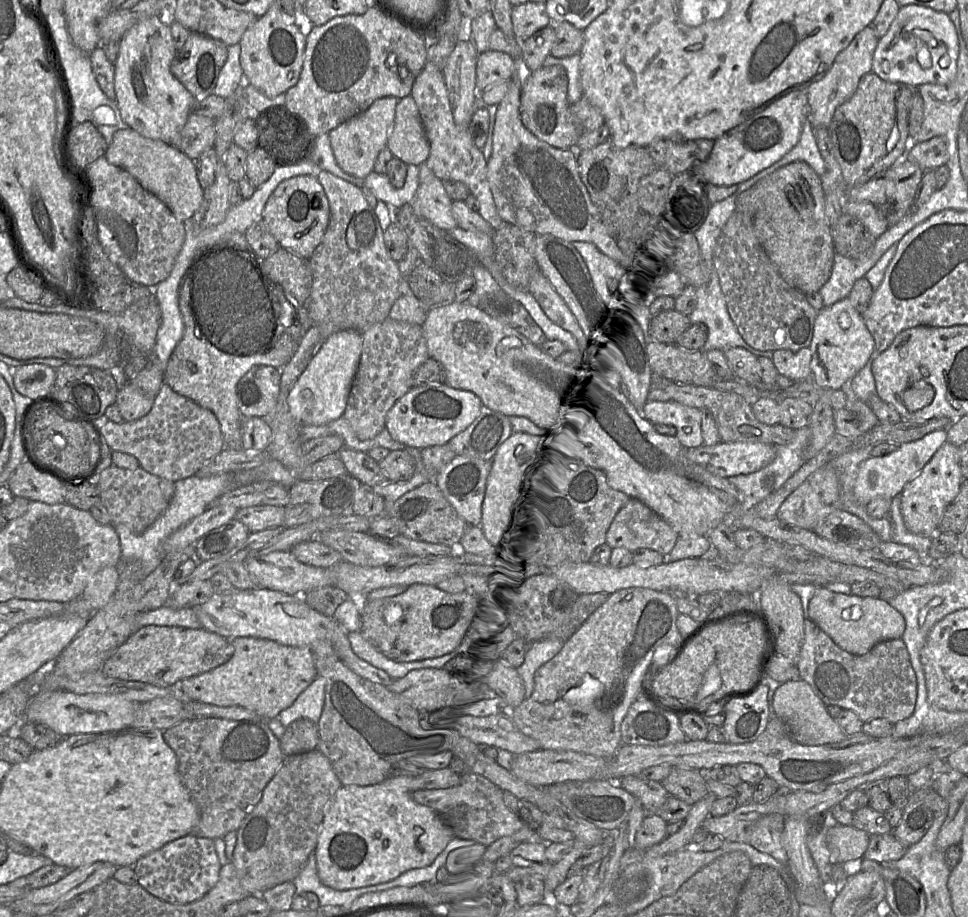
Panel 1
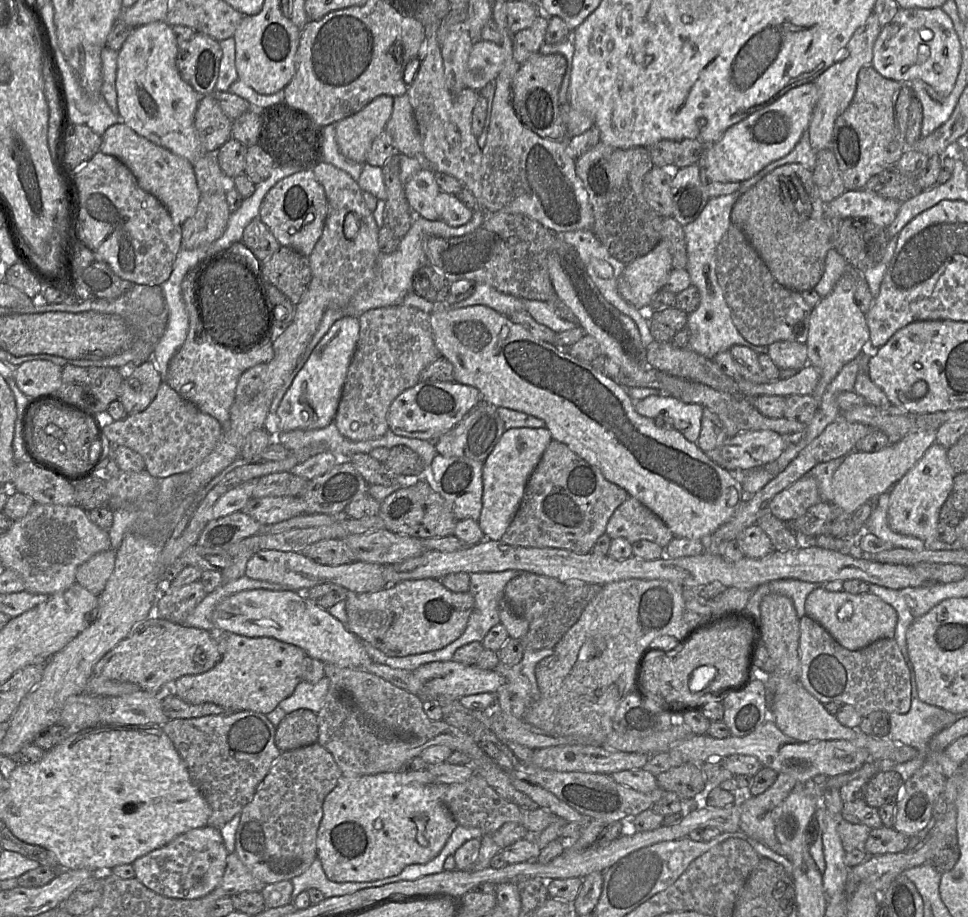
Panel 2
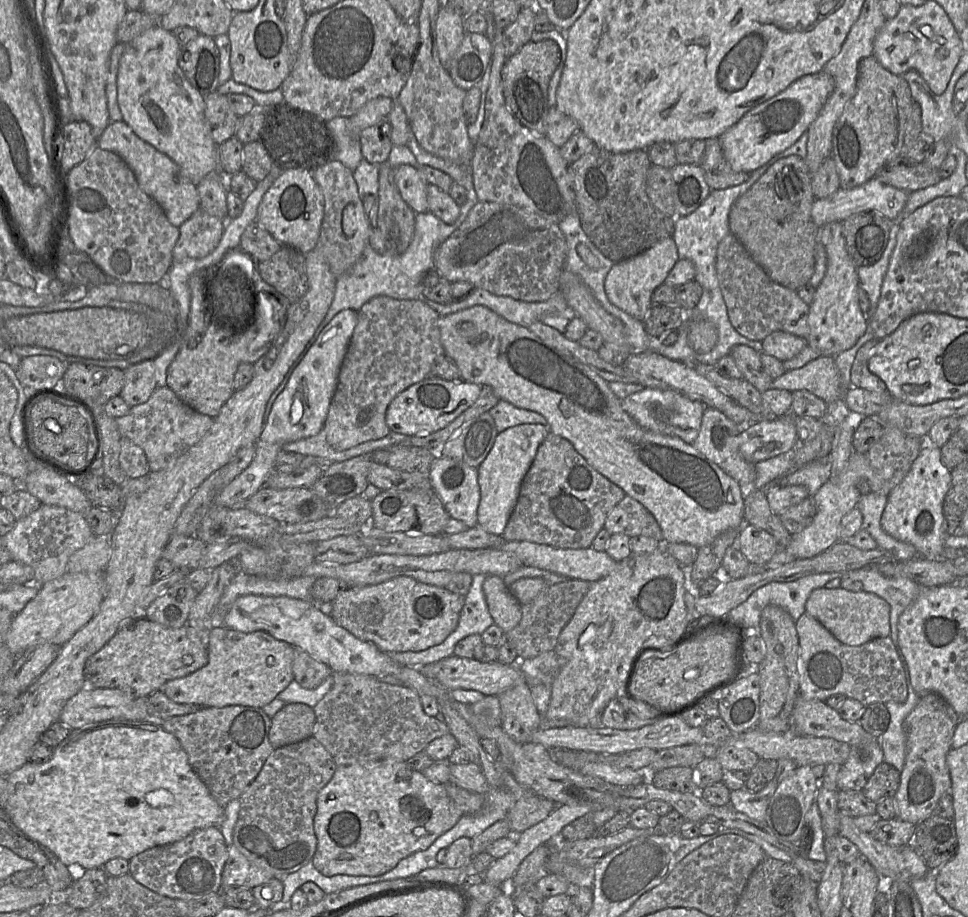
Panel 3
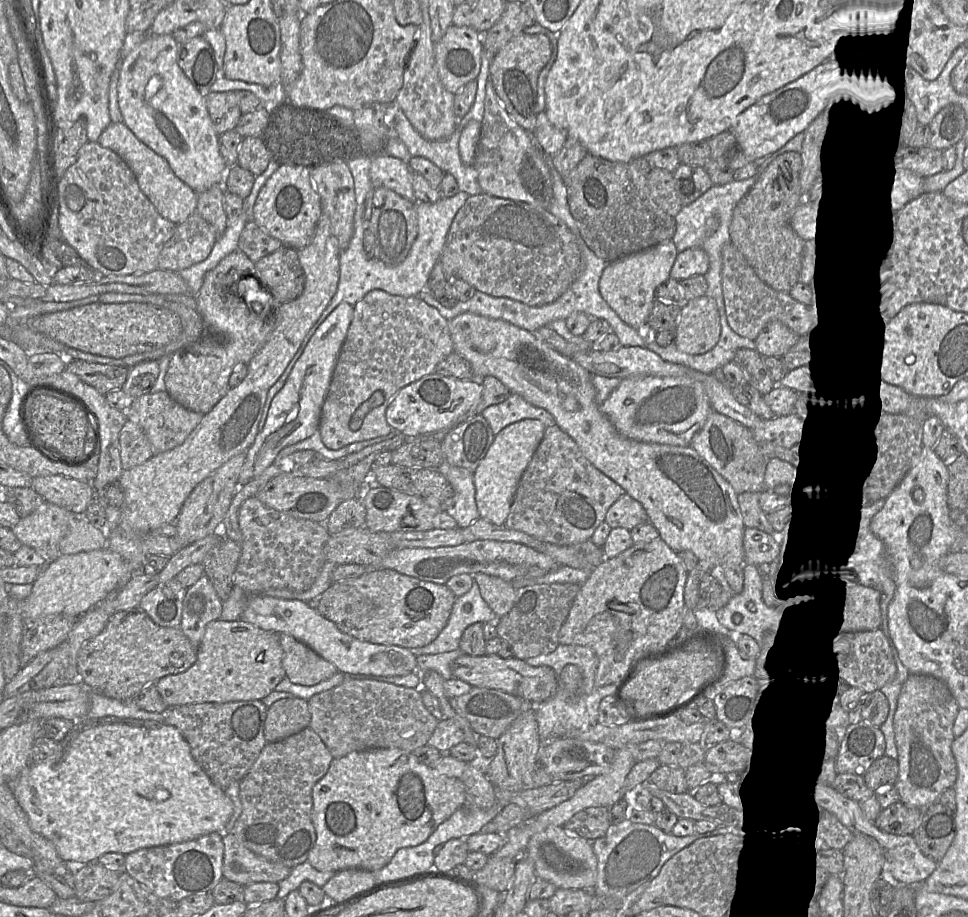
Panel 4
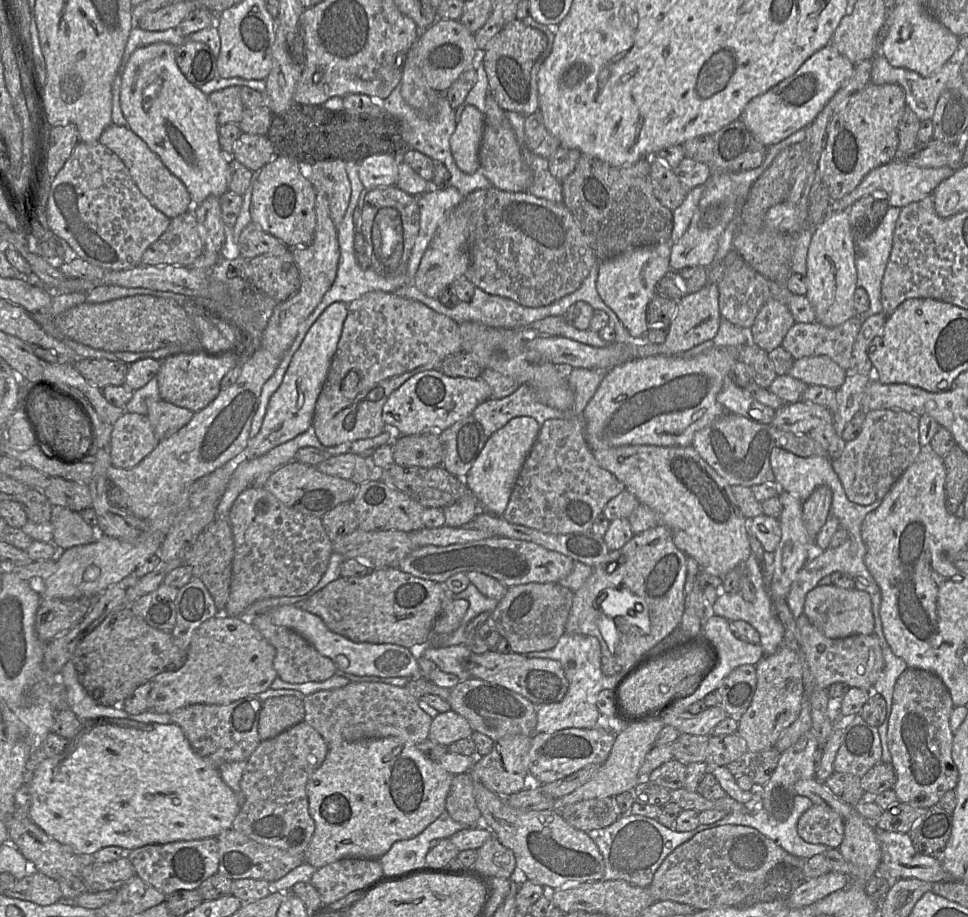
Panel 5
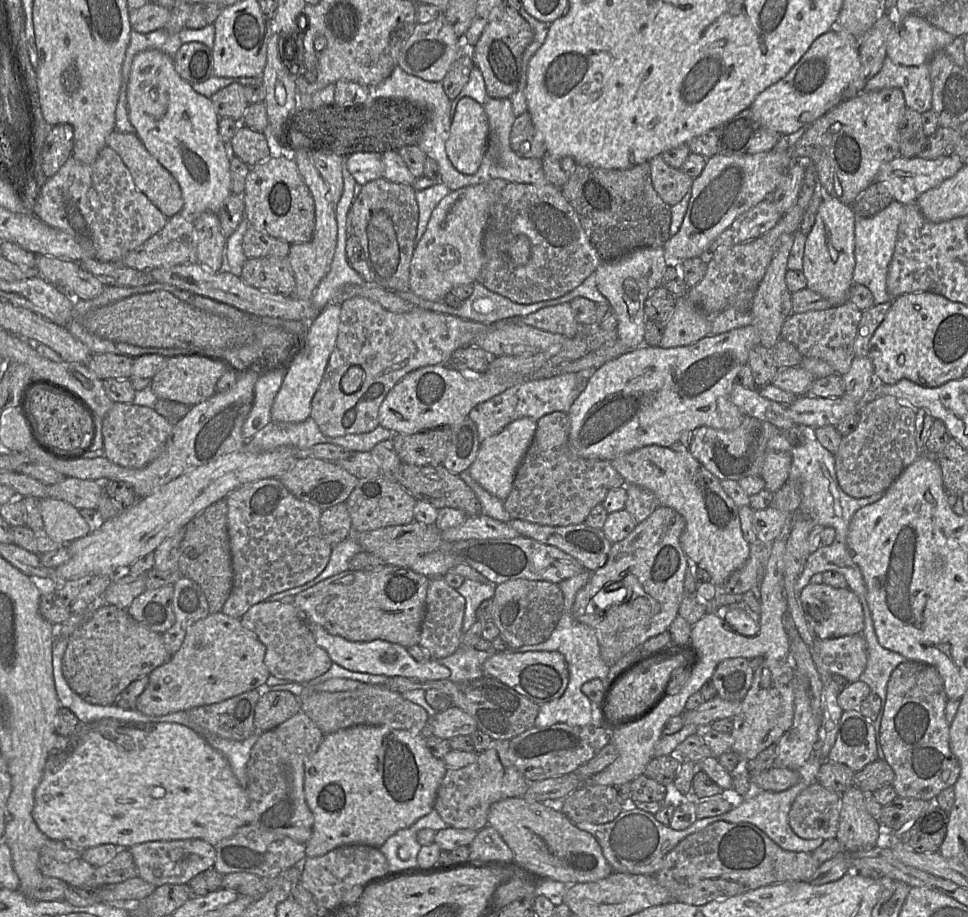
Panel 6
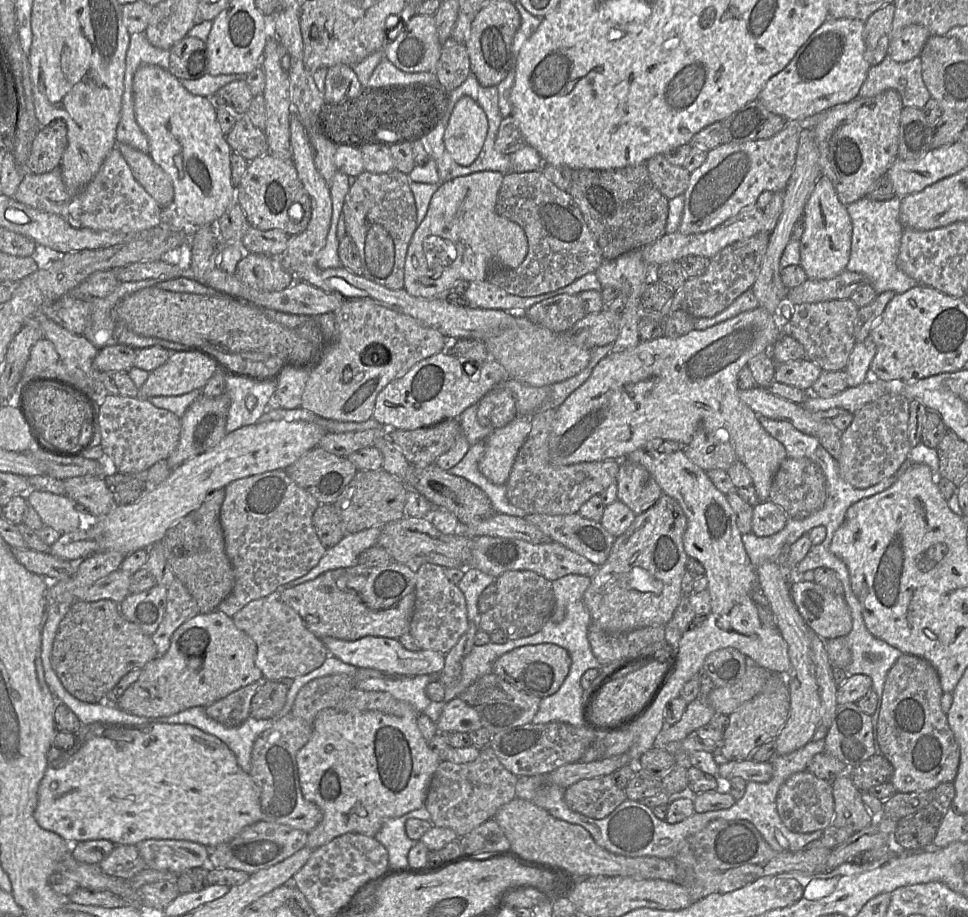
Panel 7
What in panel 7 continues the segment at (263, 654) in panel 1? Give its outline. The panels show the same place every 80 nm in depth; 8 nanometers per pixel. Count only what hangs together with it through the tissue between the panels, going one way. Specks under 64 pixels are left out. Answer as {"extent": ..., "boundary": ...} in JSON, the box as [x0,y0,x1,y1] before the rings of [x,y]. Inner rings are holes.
{"extent":[116,610,263,717],"boundary":[[[218,610],[199,613],[175,630],[164,655],[156,657],[140,669],[139,678],[124,691],[116,706],[140,717],[165,717],[196,706],[206,707],[244,686],[263,680],[263,674],[255,663],[256,656],[256,643],[237,628],[231,617]]]}

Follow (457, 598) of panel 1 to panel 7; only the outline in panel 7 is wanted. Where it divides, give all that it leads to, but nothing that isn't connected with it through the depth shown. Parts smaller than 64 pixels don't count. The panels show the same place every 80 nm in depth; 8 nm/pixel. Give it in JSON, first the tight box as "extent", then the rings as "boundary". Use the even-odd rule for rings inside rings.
{"extent":[279,562,415,641],"boundary":[[[392,562],[384,566],[352,567],[329,570],[313,580],[283,589],[279,600],[293,608],[306,627],[319,639],[325,636],[354,641],[366,636],[399,639],[410,631],[415,605],[415,573],[405,564]]]}

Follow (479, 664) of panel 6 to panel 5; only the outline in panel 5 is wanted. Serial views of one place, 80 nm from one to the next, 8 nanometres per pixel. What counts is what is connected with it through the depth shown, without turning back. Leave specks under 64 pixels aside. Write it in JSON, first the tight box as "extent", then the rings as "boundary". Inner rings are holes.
{"extent":[422,645,472,681],"boundary":[[[455,645],[427,648],[422,657],[434,662],[441,671],[456,675],[460,681],[466,681],[472,677],[464,668],[464,660],[471,654],[472,652],[466,645]]]}

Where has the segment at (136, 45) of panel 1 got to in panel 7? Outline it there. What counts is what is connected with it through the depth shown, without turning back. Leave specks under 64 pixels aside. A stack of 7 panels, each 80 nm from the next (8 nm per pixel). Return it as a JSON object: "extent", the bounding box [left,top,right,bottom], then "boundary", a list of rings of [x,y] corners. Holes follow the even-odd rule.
{"extent":[132,64,235,234],"boundary":[[[150,64],[141,65],[137,69],[133,77],[132,91],[136,122],[148,139],[150,157],[172,181],[172,209],[180,218],[183,231],[192,234],[198,227],[216,225],[235,202],[235,188],[231,182],[231,148],[217,121],[215,103],[211,98],[188,92],[168,69]]]}

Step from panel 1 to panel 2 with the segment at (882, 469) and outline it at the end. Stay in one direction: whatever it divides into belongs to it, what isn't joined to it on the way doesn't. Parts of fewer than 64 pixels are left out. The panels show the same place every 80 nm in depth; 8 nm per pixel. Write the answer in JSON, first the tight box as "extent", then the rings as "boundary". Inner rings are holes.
{"extent":[832,430,936,515],"boundary":[[[929,430],[904,437],[901,441],[875,453],[852,451],[845,456],[832,478],[833,501],[846,514],[852,515],[862,504],[874,501],[880,494],[890,492],[906,473],[936,443],[936,431]]]}

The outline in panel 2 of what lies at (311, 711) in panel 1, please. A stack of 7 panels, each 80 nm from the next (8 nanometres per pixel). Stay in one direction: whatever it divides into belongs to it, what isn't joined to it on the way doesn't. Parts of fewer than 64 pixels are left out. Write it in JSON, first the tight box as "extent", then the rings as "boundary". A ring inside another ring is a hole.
{"extent":[279,676,329,714],"boundary":[[[326,676],[314,684],[301,681],[294,692],[282,700],[279,706],[286,714],[300,708],[309,709],[318,714],[325,701],[329,683]]]}

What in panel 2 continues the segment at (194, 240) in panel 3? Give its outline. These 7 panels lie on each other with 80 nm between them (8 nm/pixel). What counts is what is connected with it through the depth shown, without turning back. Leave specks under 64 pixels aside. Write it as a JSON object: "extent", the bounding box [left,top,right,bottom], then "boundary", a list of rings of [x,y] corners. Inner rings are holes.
{"extent":[181,192,230,249],"boundary":[[[226,192],[201,195],[195,213],[182,225],[181,249],[204,247],[224,233],[230,216]]]}

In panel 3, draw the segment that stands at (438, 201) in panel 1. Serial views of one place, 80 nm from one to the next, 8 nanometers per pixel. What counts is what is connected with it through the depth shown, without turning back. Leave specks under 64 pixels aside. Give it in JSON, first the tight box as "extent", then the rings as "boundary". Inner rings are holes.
{"extent":[394,164,429,213],"boundary":[[[403,164],[394,168],[394,181],[401,197],[415,213],[429,211],[427,202],[428,182],[418,166]]]}

